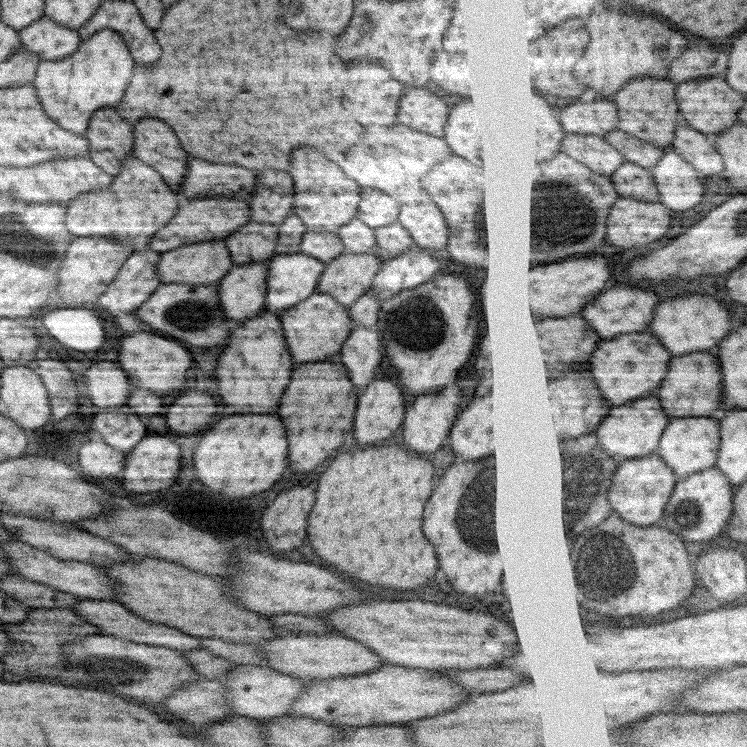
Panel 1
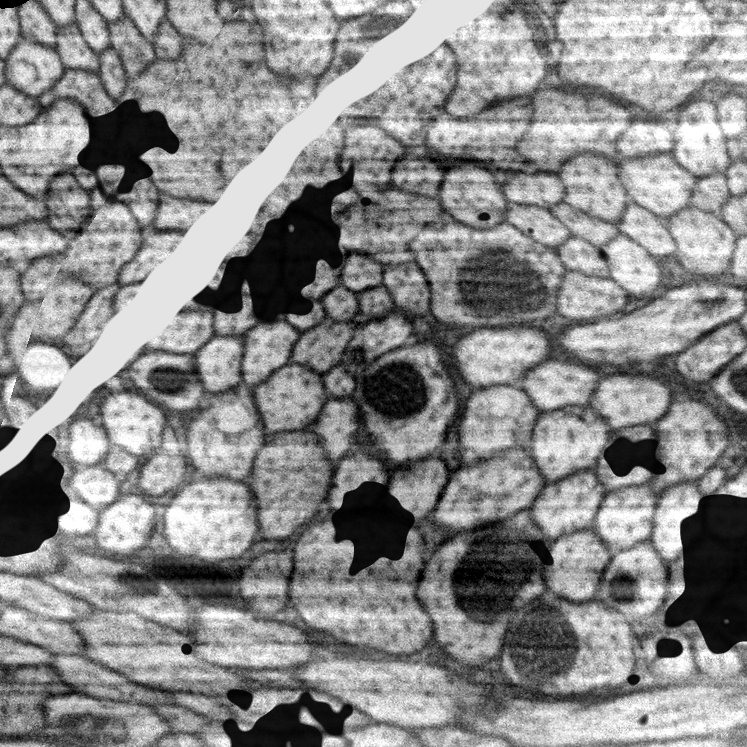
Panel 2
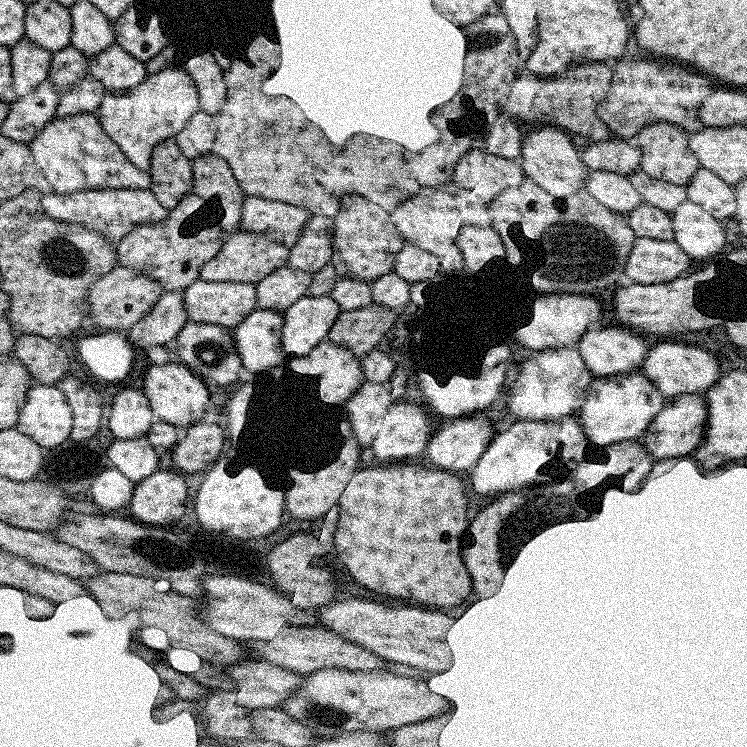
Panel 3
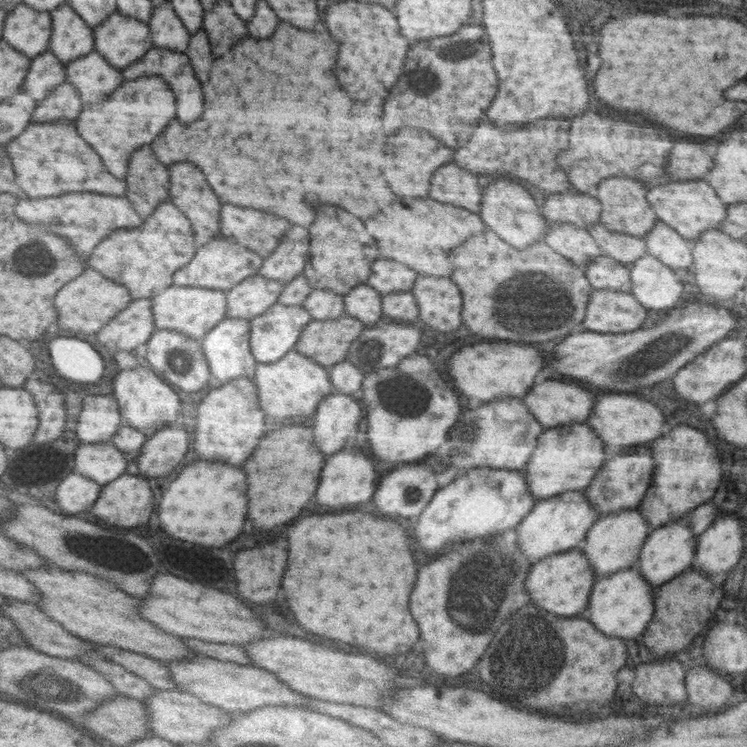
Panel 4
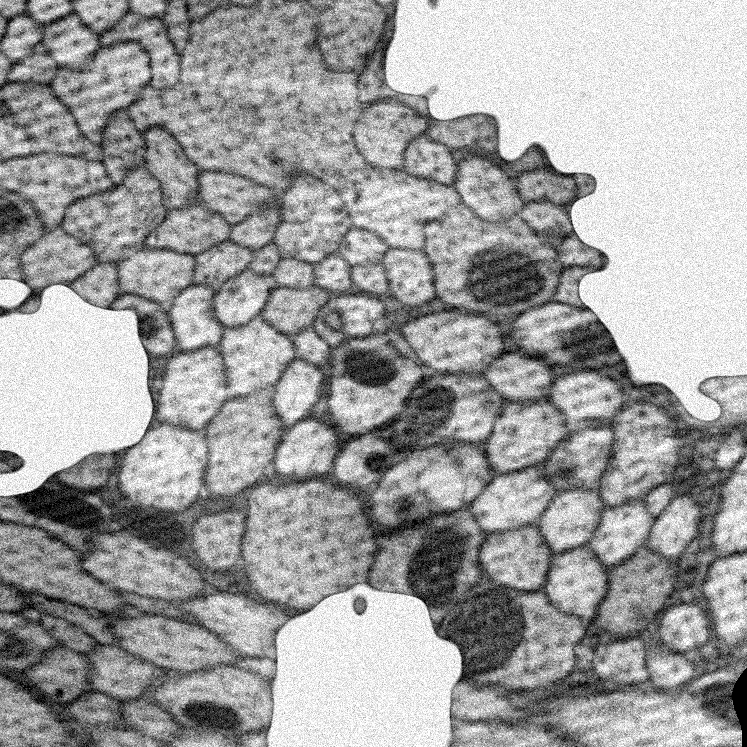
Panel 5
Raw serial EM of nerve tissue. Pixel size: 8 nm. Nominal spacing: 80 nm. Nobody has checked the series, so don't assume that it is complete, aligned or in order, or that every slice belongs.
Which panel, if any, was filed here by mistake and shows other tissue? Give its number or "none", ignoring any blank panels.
none

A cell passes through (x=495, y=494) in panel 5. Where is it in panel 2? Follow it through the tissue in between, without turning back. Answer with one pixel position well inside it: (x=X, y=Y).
(x=569, y=506)

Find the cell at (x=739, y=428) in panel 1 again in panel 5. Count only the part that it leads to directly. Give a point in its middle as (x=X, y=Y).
(x=624, y=530)

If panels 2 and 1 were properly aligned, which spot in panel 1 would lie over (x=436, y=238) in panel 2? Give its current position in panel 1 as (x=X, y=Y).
(x=451, y=183)

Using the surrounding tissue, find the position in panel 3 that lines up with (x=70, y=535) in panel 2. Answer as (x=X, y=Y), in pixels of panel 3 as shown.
(x=109, y=502)

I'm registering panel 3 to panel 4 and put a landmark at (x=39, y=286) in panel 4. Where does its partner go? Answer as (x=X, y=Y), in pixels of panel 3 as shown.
(x=66, y=285)

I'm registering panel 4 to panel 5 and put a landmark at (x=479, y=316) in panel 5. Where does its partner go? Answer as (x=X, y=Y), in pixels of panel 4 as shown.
(x=510, y=346)

